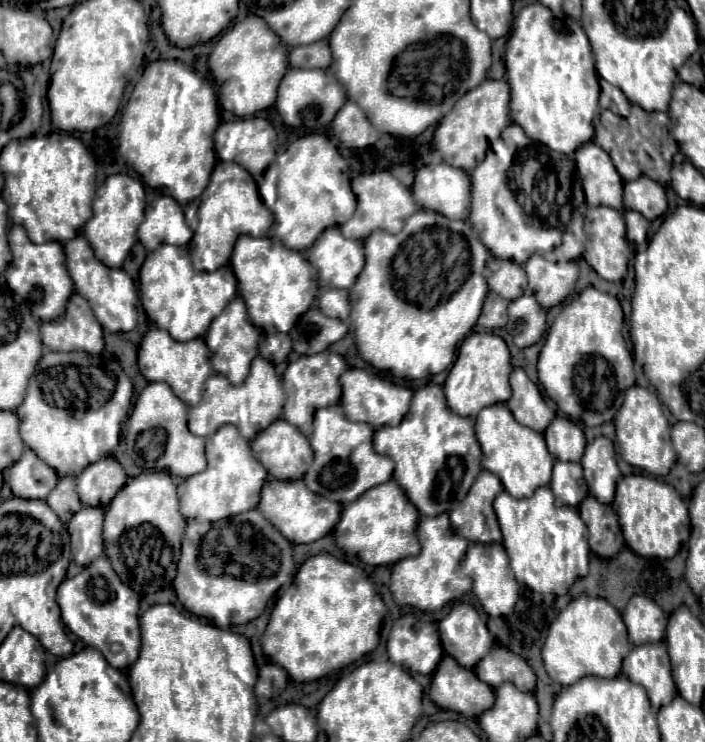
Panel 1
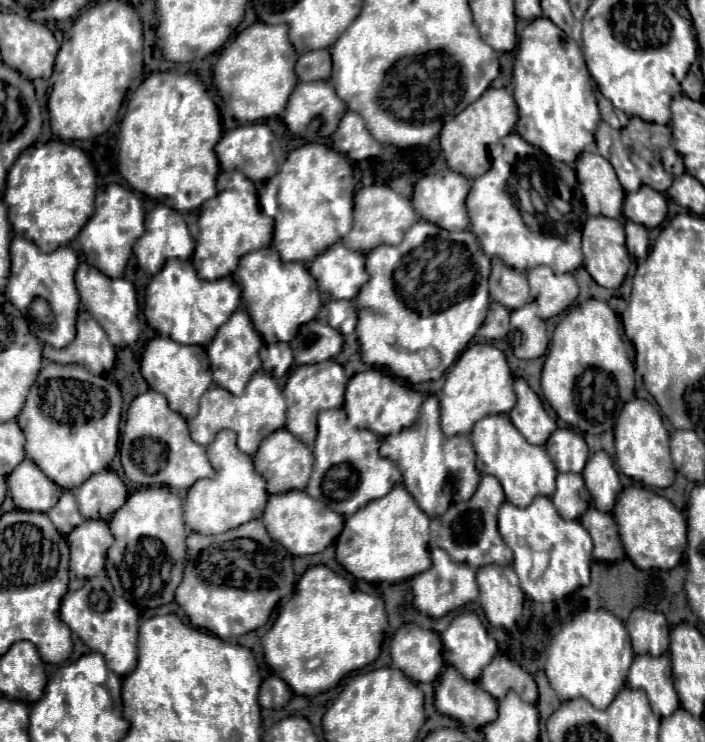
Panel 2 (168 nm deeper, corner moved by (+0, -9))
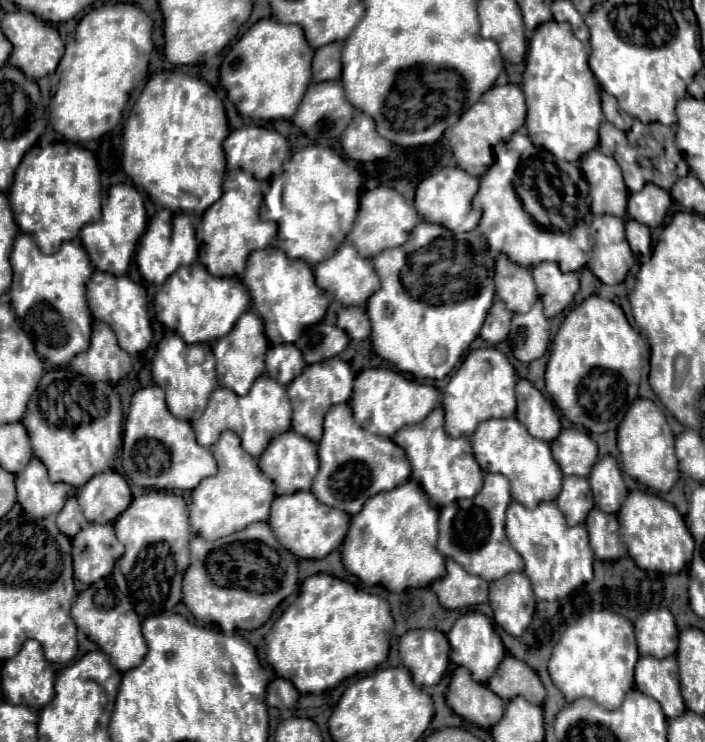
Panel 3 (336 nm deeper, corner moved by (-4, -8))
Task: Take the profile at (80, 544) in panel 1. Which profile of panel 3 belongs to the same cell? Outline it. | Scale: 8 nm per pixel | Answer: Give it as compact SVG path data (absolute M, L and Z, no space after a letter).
M90 523L72 539L74 579L92 585L94 581L110 575L114 561L122 551L124 547L118 543L114 527L110 523Z

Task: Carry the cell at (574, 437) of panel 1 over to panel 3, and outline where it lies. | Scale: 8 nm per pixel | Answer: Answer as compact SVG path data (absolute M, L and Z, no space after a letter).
M562 429L562 433L550 443L554 461L560 465L564 475L588 477L592 465L598 459L598 447L586 431Z

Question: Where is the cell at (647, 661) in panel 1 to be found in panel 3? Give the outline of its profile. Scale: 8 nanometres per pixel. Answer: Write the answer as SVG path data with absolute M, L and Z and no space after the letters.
M674 655L666 659L640 657L636 663L636 687L656 699L668 719L674 719L686 711L680 695L678 663Z

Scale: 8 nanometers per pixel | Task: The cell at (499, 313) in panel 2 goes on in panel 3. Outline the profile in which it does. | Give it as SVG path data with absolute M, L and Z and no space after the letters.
M494 301L494 305L490 307L488 311L488 317L482 325L482 331L480 331L480 337L490 341L490 343L500 343L508 337L508 331L510 331L510 321L512 321L512 311L506 309L506 305L502 301Z

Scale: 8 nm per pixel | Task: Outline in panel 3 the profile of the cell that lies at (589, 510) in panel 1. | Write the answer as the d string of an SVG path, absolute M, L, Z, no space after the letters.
M594 507L586 519L586 529L590 533L590 545L598 559L616 561L626 557L626 547L618 533L616 515L606 515L602 509Z

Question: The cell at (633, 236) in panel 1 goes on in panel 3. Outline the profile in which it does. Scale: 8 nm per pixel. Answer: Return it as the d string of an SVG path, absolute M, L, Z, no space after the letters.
M634 219L626 221L626 239L634 251L636 257L648 259L652 255L652 241L650 241L650 229L642 223L634 223Z

